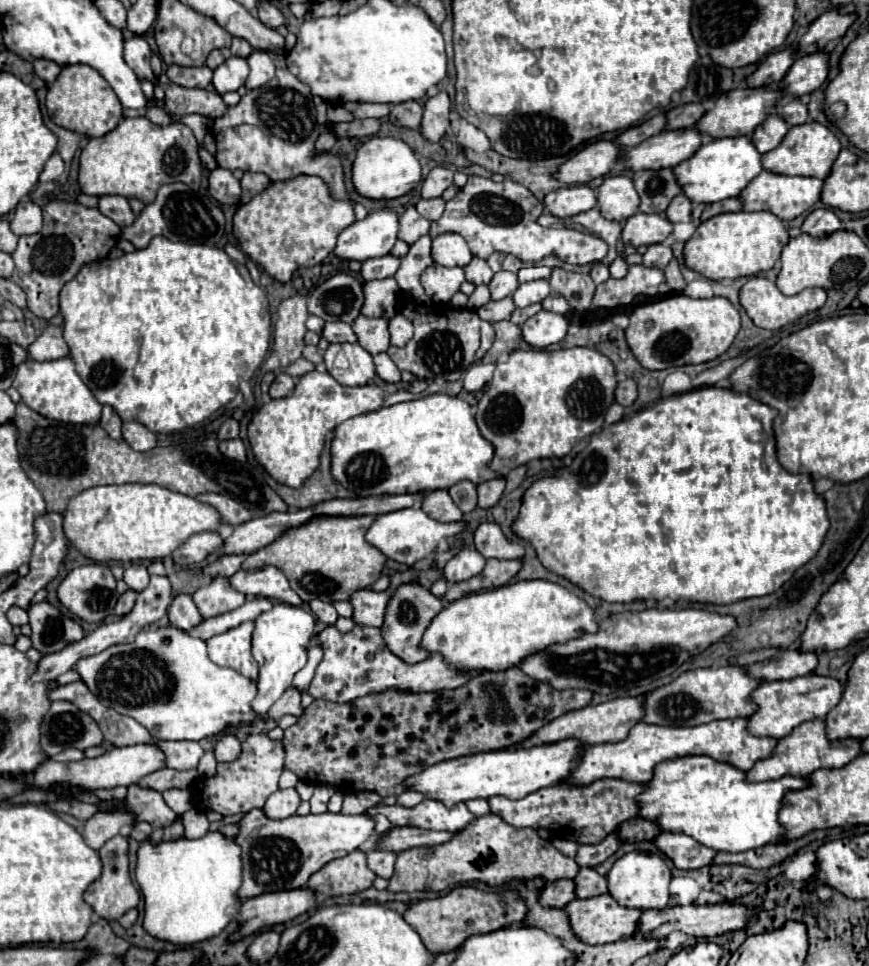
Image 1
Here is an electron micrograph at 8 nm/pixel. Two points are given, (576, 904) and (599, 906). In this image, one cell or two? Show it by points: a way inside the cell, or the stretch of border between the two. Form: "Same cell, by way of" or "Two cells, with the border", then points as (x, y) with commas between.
Same cell, by way of (588, 904)

